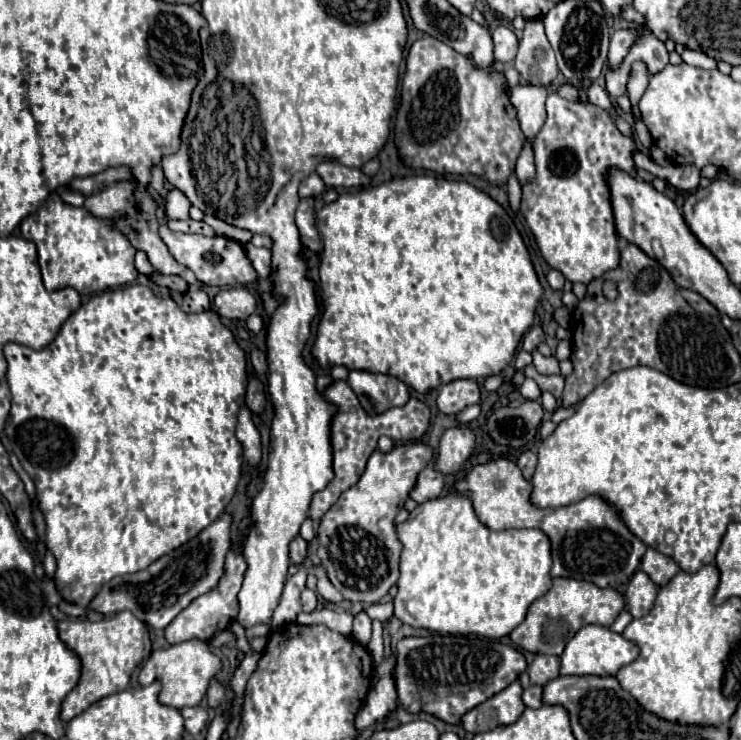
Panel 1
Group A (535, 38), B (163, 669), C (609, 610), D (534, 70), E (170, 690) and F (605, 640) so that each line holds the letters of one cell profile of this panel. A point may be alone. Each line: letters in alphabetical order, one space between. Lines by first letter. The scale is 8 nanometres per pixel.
A D
B E
C
F

